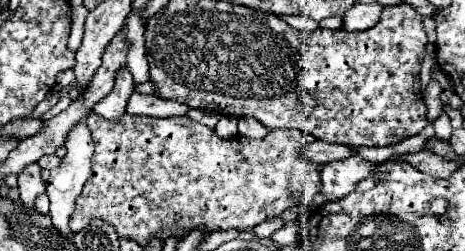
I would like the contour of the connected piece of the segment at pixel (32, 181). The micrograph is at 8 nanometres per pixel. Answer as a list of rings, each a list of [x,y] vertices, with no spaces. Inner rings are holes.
[[[28,165],[26,169],[22,169],[22,173],[18,175],[18,185],[20,185],[20,199],[22,203],[32,209],[34,201],[38,195],[46,193],[46,183],[40,177],[40,165]]]

